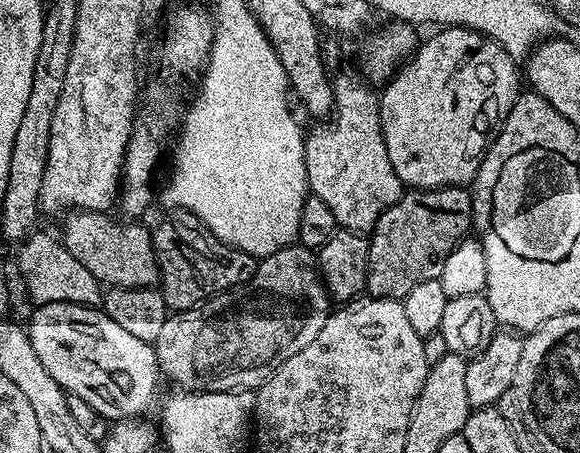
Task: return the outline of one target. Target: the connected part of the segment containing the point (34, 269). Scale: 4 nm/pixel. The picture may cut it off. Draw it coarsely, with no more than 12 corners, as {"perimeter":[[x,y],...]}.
{"perimeter":[[31,233],[18,270],[35,303],[97,307],[96,276],[55,235]]}

